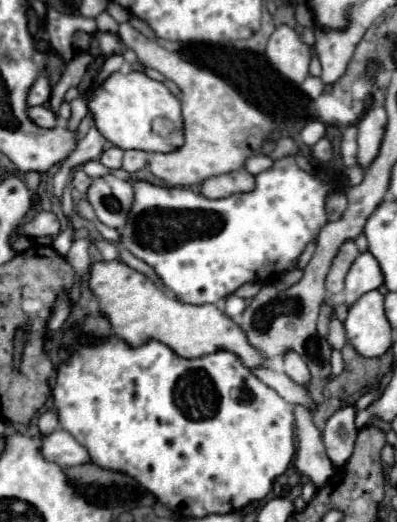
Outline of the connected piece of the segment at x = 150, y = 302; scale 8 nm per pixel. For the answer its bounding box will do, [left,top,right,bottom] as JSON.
[90,261,264,369]

